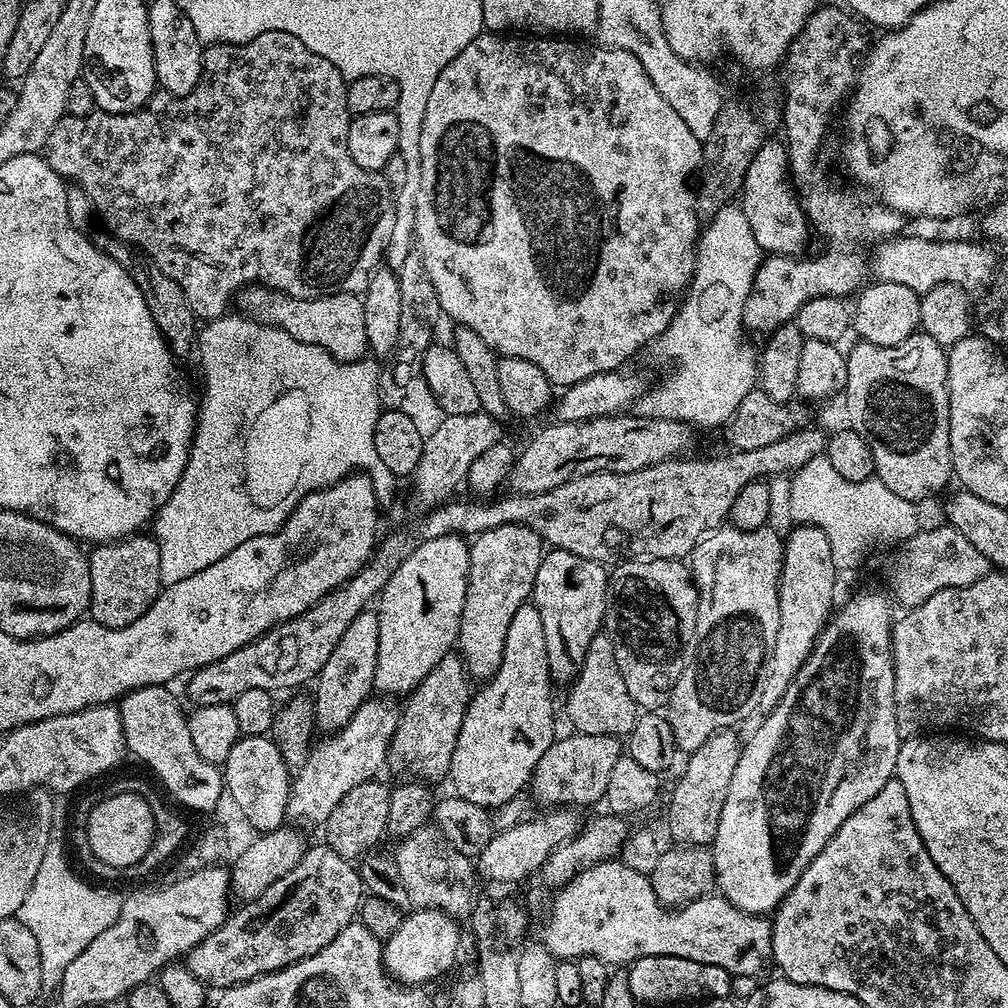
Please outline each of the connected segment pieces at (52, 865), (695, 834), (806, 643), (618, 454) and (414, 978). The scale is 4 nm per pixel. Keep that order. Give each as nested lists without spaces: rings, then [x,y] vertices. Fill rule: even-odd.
[[[56,838],[49,839],[46,854],[42,854],[42,866],[38,866],[38,874],[34,874],[34,886],[30,886],[30,894],[26,894],[26,902],[22,902],[18,913],[22,926],[26,926],[38,941],[38,954],[42,954],[42,986],[48,994],[55,993],[60,987],[66,966],[70,966],[70,962],[74,962],[74,958],[78,958],[78,954],[82,954],[82,950],[86,950],[86,946],[90,946],[90,942],[94,942],[94,938],[98,938],[98,934],[102,934],[102,930],[106,930],[106,926],[118,918],[122,899],[121,893],[108,889],[111,887],[95,888],[76,876],[75,870],[68,865],[67,855],[69,853],[64,844],[60,845]]]
[[[732,730],[716,732],[698,750],[687,757],[688,765],[680,776],[680,781],[672,788],[668,804],[668,824],[666,831],[676,846],[708,846],[718,834],[718,818],[722,818],[722,806],[726,806],[726,794],[730,794],[730,778],[734,778],[734,766],[738,758],[742,740]]]
[[[802,524],[793,529],[792,533],[787,533],[784,542],[784,565],[778,590],[780,625],[766,670],[766,686],[762,690],[759,707],[759,711],[764,714],[774,711],[800,667],[812,655],[812,645],[821,630],[831,621],[834,605],[837,603],[838,569],[826,534],[822,534],[822,530],[818,530],[813,524]]]
[[[639,414],[595,416],[589,420],[560,420],[548,424],[513,459],[506,481],[513,493],[542,494],[562,482],[588,472],[633,472],[679,457],[692,444],[693,425],[683,420],[662,420]]]
[[[437,908],[412,910],[401,919],[398,930],[383,941],[384,968],[398,984],[427,985],[427,980],[448,972],[456,964],[460,952],[460,928],[455,919]],[[409,915],[409,916],[408,916]]]

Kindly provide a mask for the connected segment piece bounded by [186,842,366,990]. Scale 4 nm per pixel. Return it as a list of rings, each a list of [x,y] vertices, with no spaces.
[[[319,843],[305,851],[290,874],[282,874],[282,878],[266,886],[258,898],[241,903],[241,908],[224,919],[218,930],[202,938],[202,942],[189,950],[186,963],[194,978],[198,978],[209,989],[233,988],[242,982],[282,970],[302,958],[310,958],[310,954],[318,954],[322,946],[330,946],[330,942],[334,942],[334,938],[338,938],[346,926],[354,923],[360,911],[360,901],[366,895],[357,865],[328,847],[327,843]]]

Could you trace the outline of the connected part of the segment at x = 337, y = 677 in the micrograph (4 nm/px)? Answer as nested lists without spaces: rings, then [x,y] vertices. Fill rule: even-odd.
[[[365,610],[350,622],[346,634],[338,638],[338,646],[326,658],[319,676],[314,681],[314,699],[316,701],[316,727],[321,733],[331,734],[337,728],[346,726],[350,718],[369,699],[374,692],[374,674],[378,666],[378,624],[377,613]]]

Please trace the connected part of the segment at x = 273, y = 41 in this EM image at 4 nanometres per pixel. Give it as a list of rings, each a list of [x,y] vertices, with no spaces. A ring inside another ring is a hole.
[[[282,30],[258,34],[245,44],[210,44],[204,50],[204,65],[198,78],[198,86],[185,96],[175,96],[163,90],[152,93],[147,104],[135,112],[92,112],[88,116],[64,115],[50,130],[50,138],[42,153],[48,165],[71,182],[82,188],[95,208],[95,215],[124,244],[133,244],[145,252],[144,256],[162,269],[162,274],[174,278],[186,294],[193,314],[201,321],[217,320],[225,315],[234,297],[245,286],[260,285],[275,288],[295,300],[313,300],[319,296],[329,296],[335,292],[363,293],[373,272],[381,267],[385,259],[390,234],[393,233],[395,202],[392,187],[383,175],[370,170],[362,170],[354,158],[350,158],[350,146],[346,146],[346,134],[350,130],[350,113],[346,106],[348,85],[342,73],[322,54],[314,54]]]

